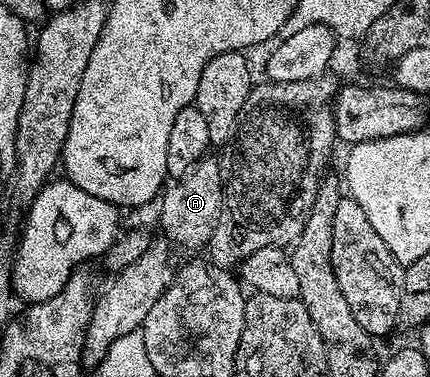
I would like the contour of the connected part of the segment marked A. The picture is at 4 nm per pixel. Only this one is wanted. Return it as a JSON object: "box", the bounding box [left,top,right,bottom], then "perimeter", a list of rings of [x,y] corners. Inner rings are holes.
{"box":[161,155,224,249],"perimeter":[[[207,155],[198,161],[194,170],[177,178],[174,185],[167,184],[161,194],[163,199],[163,215],[161,224],[167,225],[166,237],[178,249],[202,249],[209,246],[214,229],[220,219],[222,210],[222,186],[224,169]]]}

